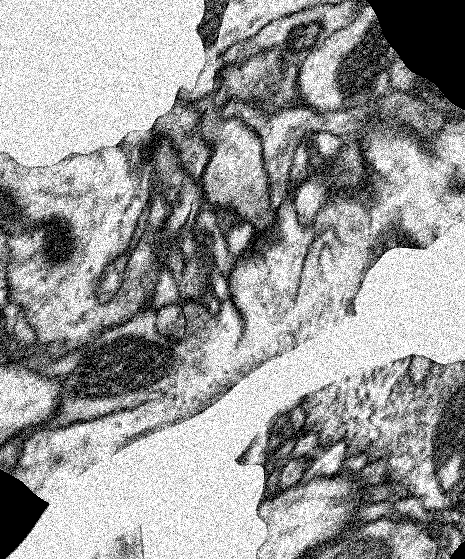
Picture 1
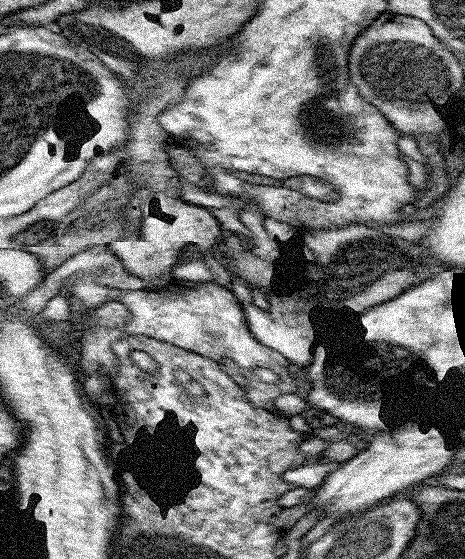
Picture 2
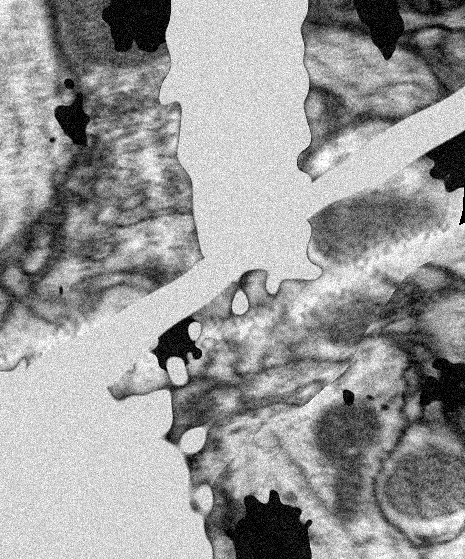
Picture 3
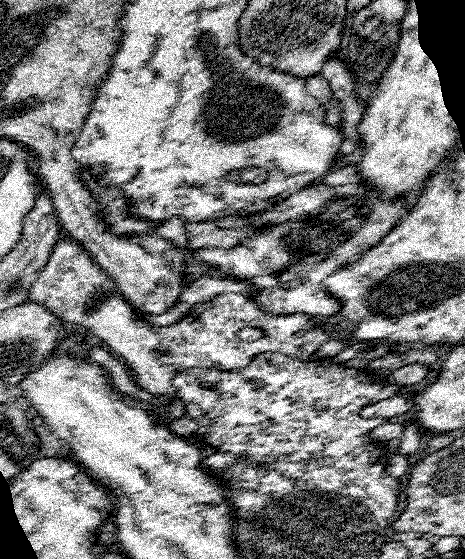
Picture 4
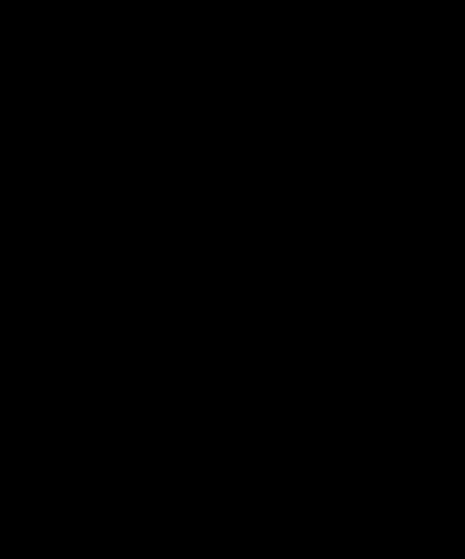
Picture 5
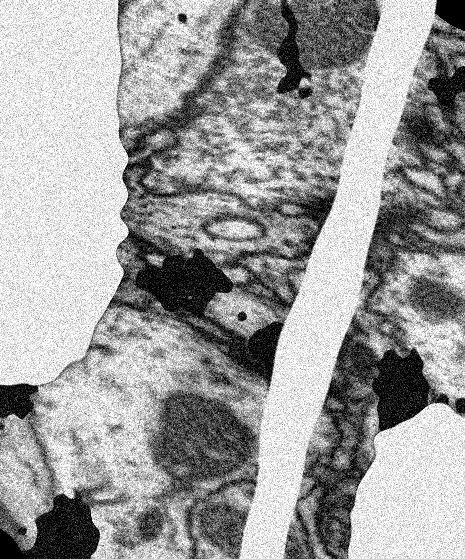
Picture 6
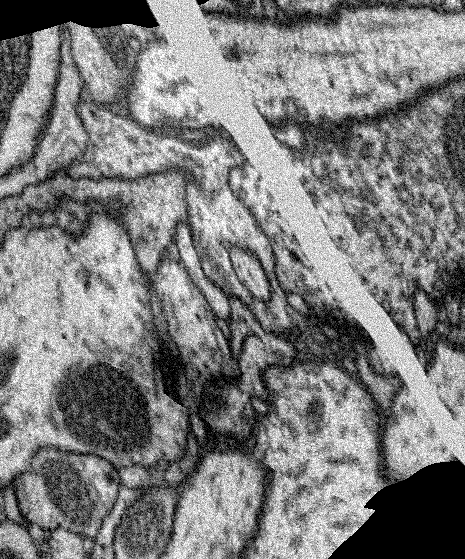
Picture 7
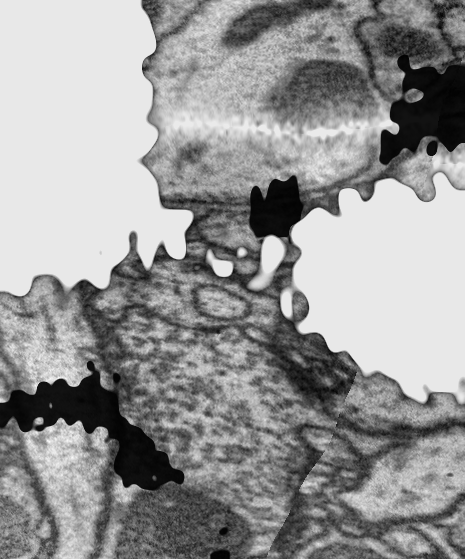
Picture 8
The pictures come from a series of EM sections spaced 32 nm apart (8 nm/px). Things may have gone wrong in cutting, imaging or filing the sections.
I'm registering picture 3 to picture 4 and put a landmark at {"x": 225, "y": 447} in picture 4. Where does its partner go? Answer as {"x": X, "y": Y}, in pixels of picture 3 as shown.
{"x": 106, "y": 139}

